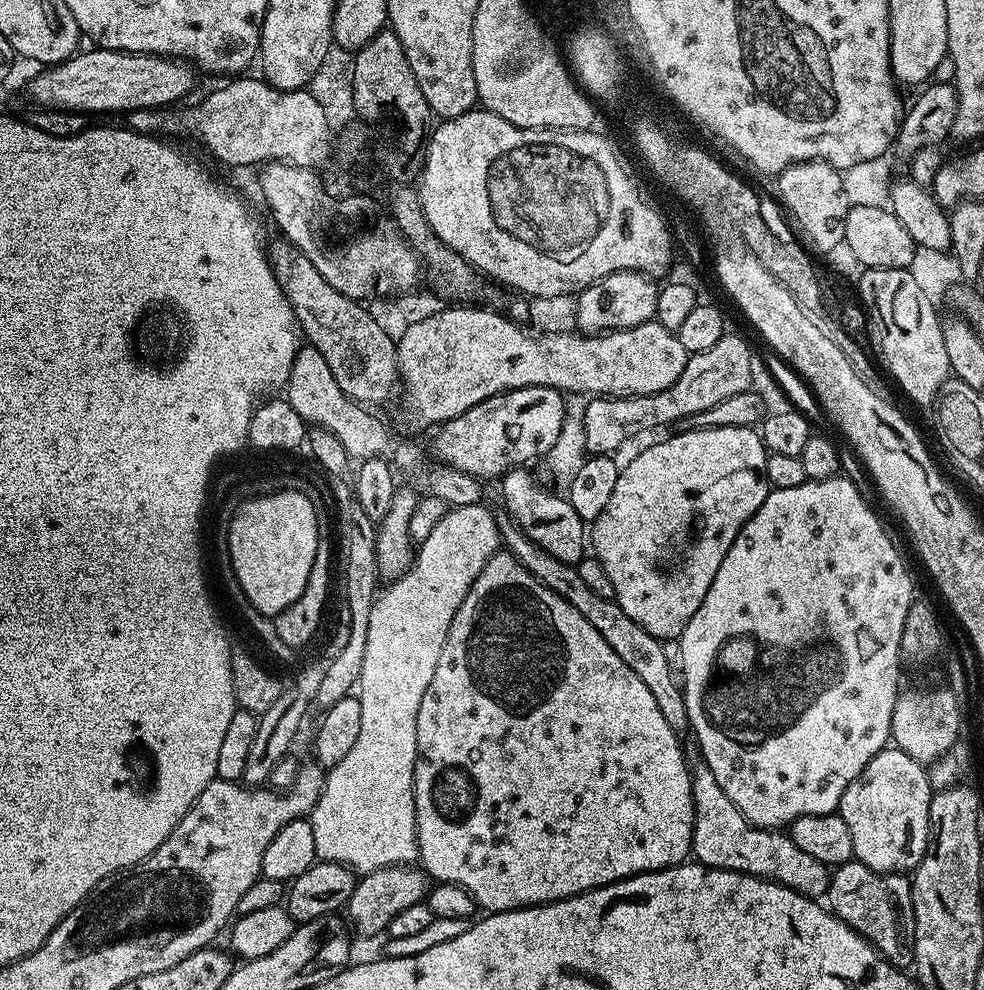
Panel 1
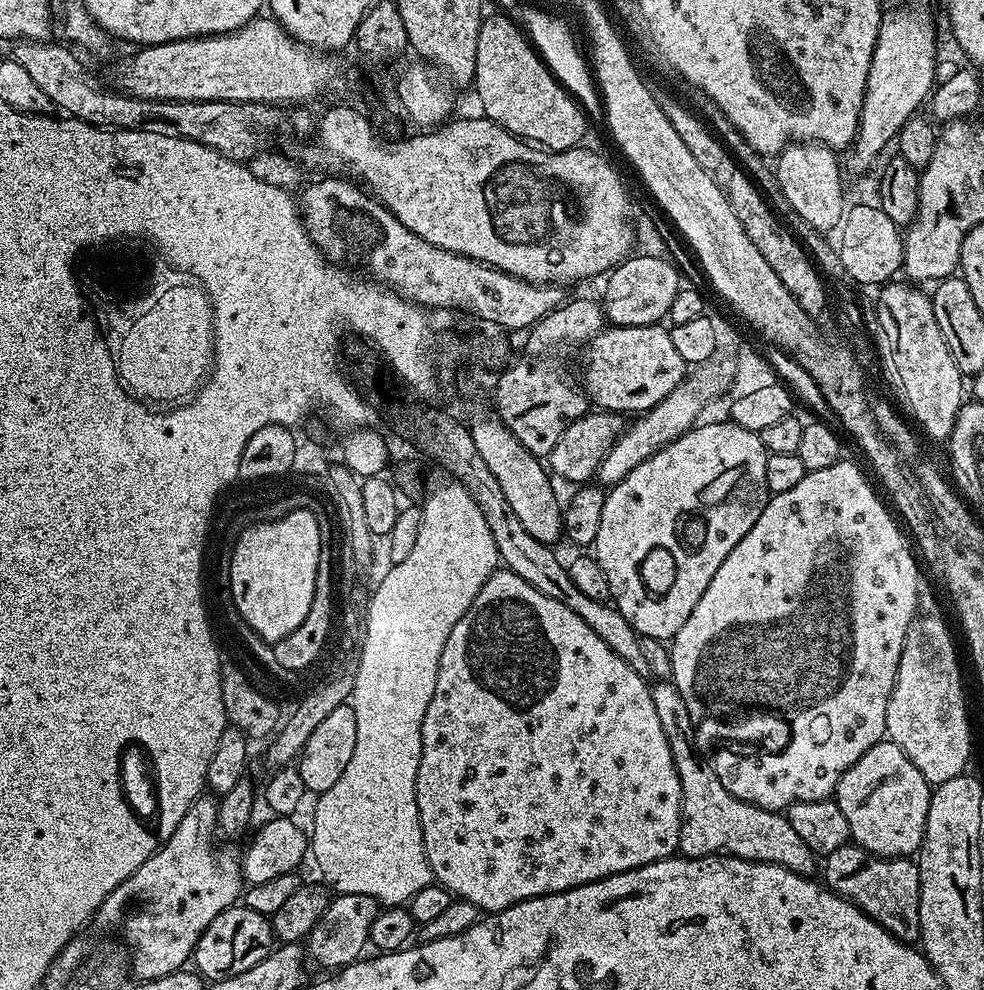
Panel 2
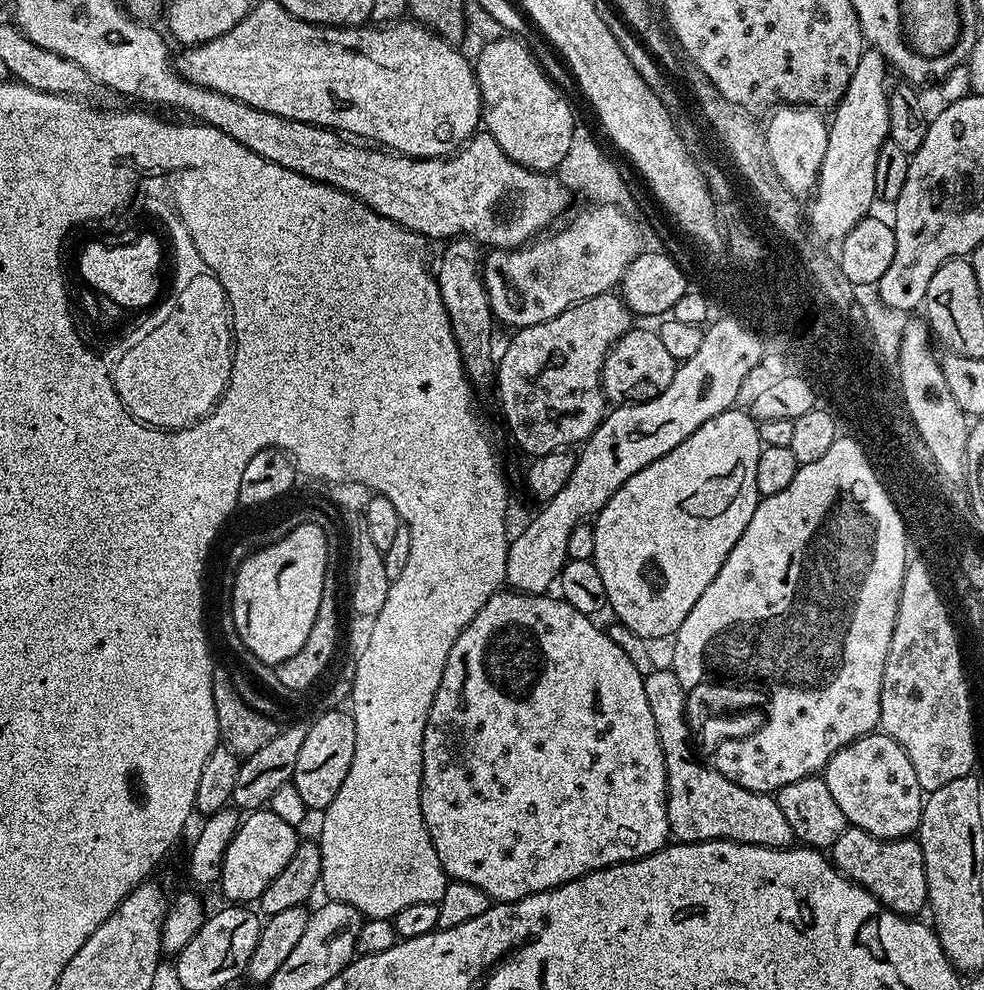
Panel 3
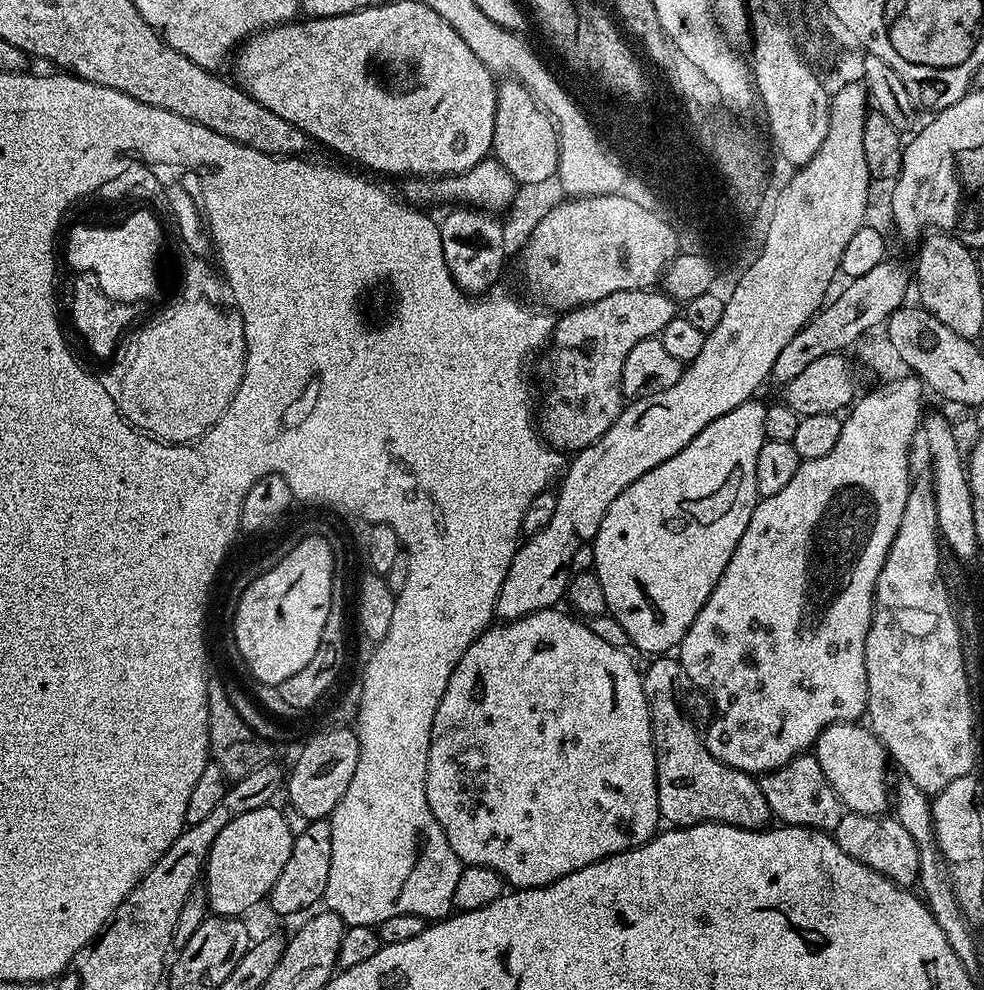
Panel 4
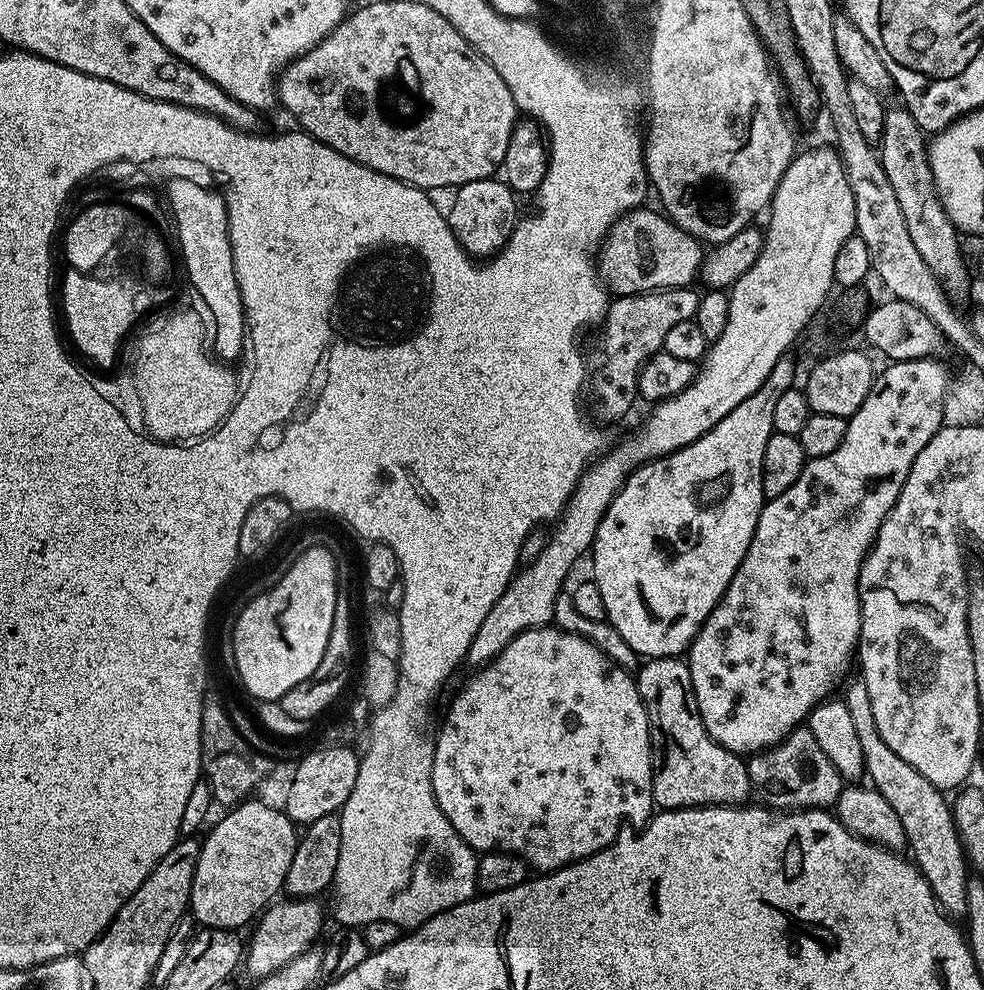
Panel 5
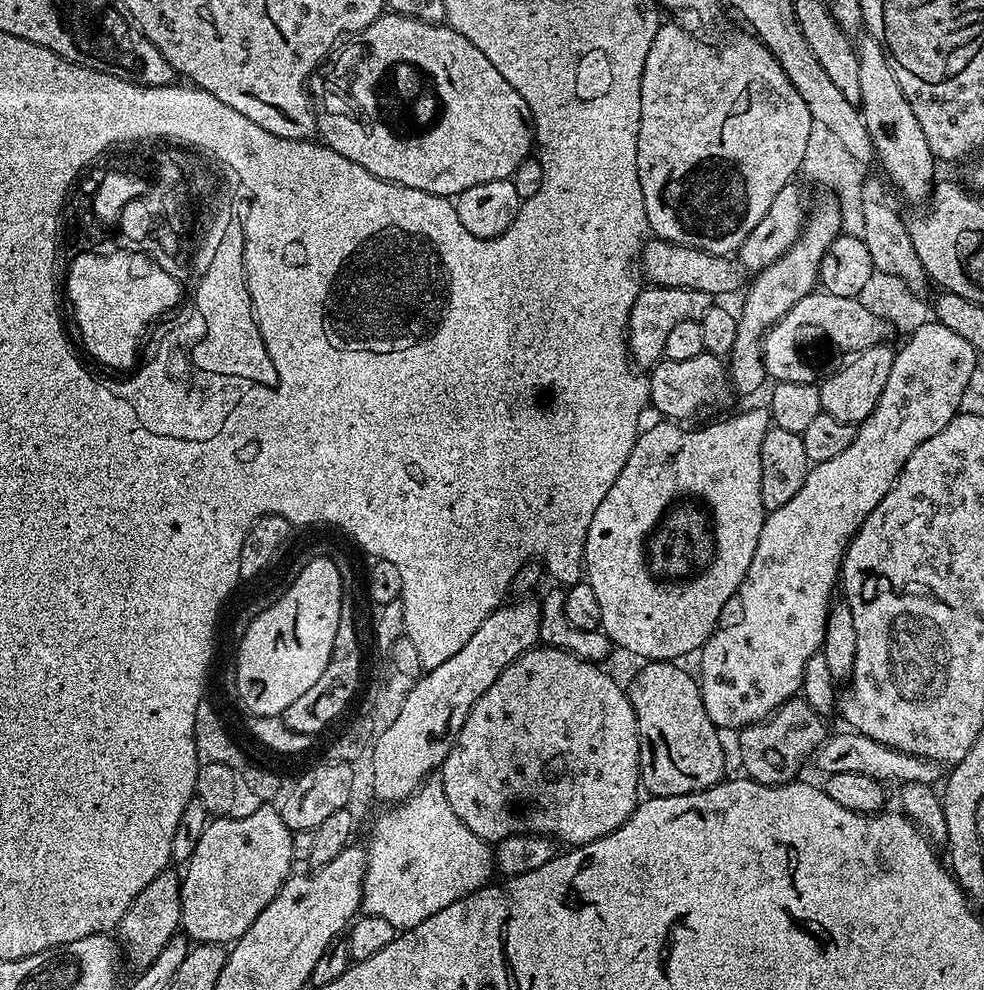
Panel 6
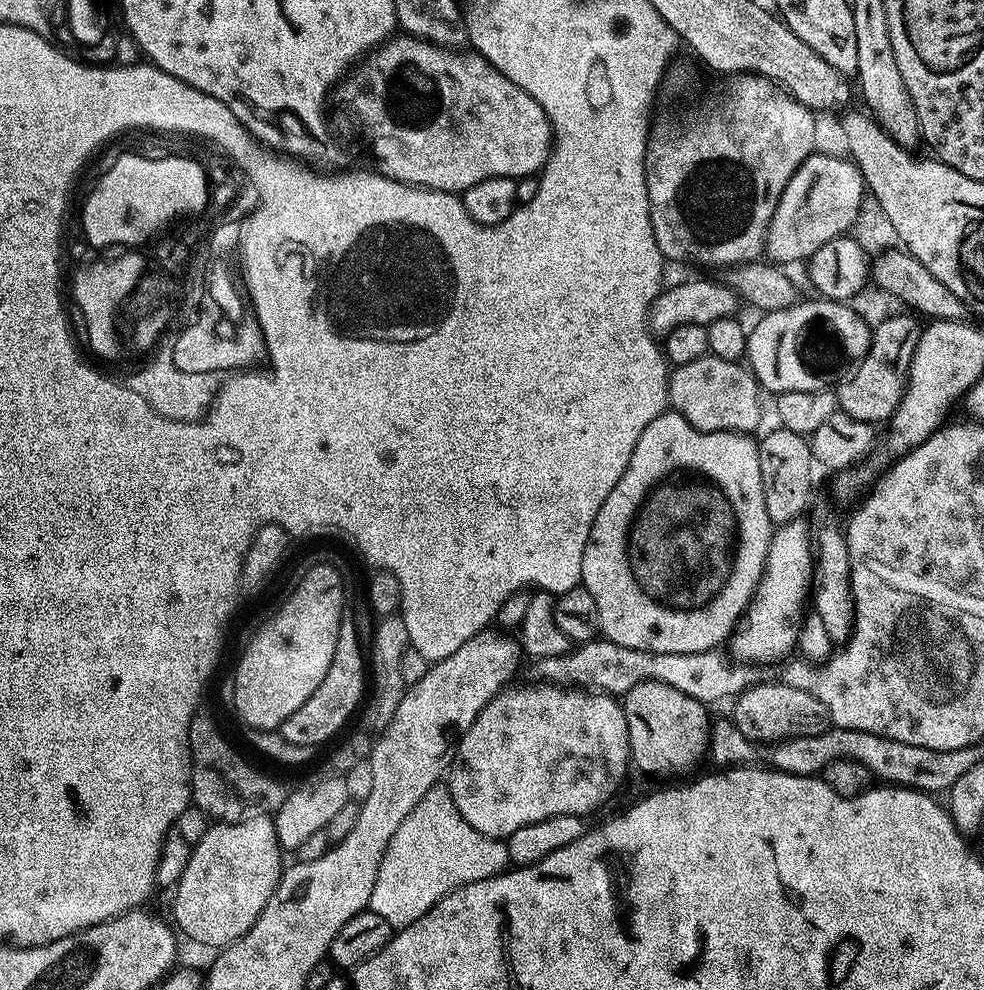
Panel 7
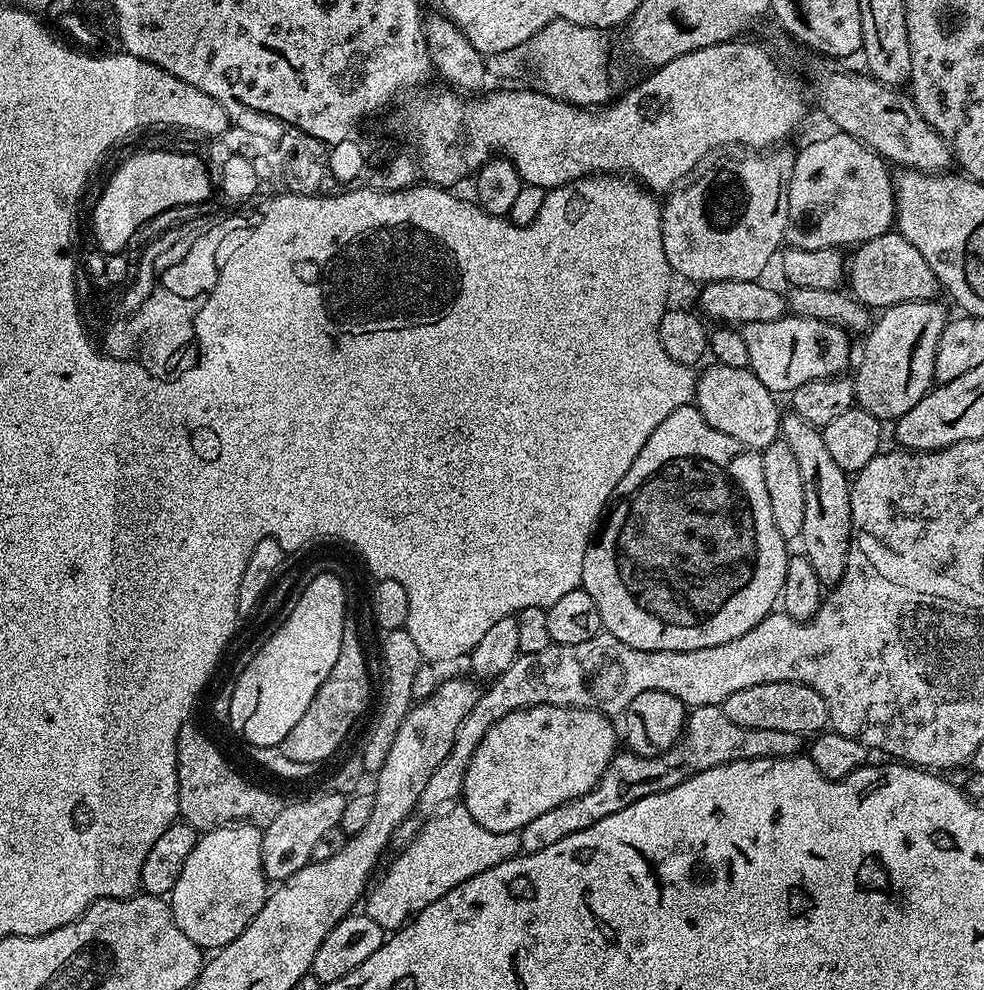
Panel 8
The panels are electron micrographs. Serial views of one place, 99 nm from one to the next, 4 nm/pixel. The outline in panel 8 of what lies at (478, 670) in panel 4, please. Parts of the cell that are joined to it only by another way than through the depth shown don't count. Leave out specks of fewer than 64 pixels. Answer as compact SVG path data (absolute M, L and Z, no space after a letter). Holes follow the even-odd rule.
M543 704L533 708L520 708L506 714L478 742L470 764L466 766L462 806L470 810L470 818L478 826L486 826L491 832L519 832L538 814L554 810L554 806L570 802L596 787L608 763L618 751L618 728L611 719L593 708L559 708Z

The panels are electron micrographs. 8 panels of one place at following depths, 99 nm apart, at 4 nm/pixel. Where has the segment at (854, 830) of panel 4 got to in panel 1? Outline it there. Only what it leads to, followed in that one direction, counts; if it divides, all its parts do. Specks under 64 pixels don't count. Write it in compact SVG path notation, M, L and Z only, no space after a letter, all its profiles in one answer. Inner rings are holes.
M853 858L844 864L835 865L828 882L826 900L830 905L830 910L837 918L846 922L846 926L853 928L859 936L865 936L880 951L880 955L885 956L893 966L905 970L913 967L912 959L916 945L914 898L912 897L912 881L907 875L898 872L875 872L870 870L870 866Z

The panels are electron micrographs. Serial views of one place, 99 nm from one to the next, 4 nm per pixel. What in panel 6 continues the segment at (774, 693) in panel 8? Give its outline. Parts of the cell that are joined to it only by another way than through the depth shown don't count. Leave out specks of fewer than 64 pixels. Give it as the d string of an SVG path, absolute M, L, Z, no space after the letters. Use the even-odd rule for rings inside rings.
M803 698L787 700L777 708L767 720L759 724L748 724L739 729L740 764L744 767L743 775L759 784L791 784L804 768L804 763L811 761L816 749L824 743L825 717L820 716Z

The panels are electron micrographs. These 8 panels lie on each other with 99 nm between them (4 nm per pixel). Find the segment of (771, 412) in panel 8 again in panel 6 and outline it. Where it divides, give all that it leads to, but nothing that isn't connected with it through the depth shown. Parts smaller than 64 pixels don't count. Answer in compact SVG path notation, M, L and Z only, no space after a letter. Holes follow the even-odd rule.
M703 352L698 358L686 358L683 362L660 359L647 373L648 399L651 407L661 412L661 417L672 422L688 422L711 404L720 404L730 392L730 377L725 361L721 357Z

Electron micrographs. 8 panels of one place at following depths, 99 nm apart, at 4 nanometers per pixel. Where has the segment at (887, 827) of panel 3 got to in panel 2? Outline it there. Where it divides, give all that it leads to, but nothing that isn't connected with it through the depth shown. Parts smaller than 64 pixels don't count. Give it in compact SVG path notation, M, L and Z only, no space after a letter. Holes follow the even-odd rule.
M887 738L870 746L870 750L840 776L834 793L836 805L846 814L851 839L867 852L889 858L908 858L919 853L931 797L932 788L926 778L918 774L918 766Z

